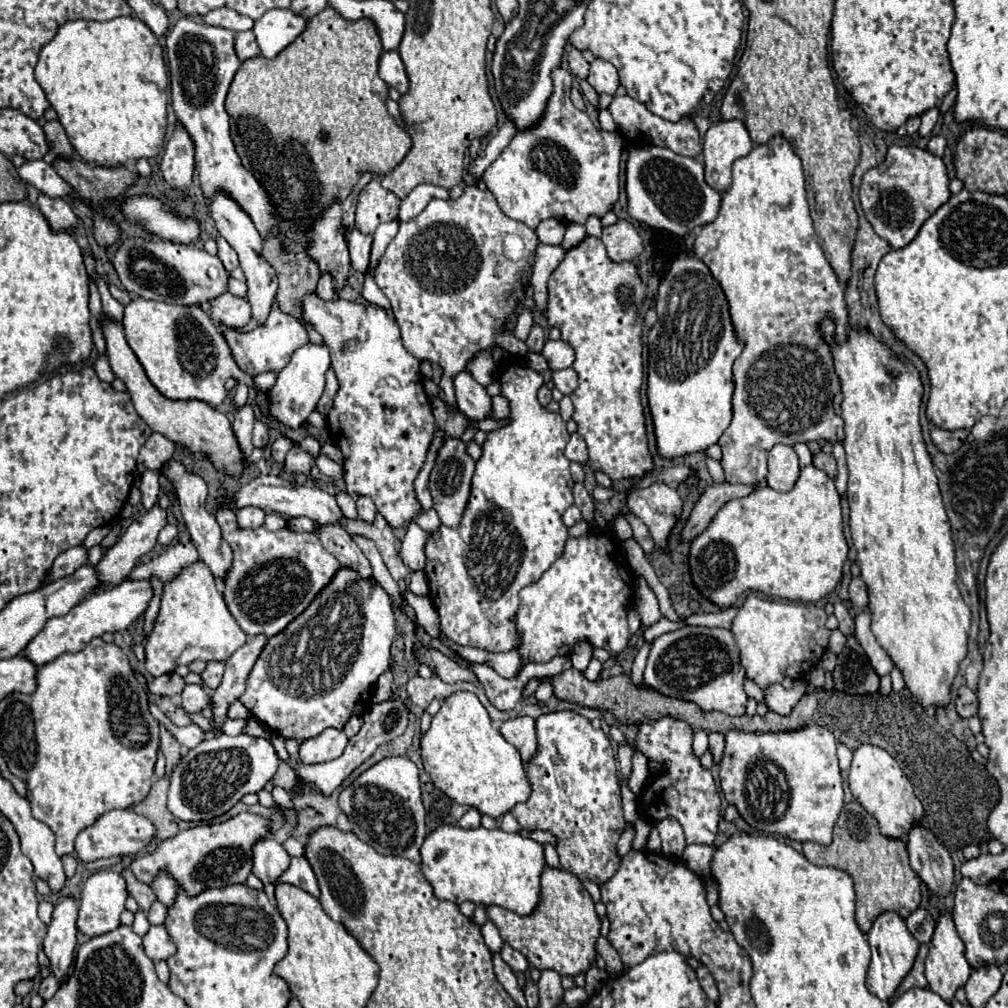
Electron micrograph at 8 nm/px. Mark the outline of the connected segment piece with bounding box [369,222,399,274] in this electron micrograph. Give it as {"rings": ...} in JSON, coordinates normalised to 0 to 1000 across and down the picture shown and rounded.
{"rings":[[[382,220],[378,222],[372,232],[370,232],[370,244],[368,244],[368,260],[366,260],[366,272],[370,272],[370,268],[374,266],[382,246],[386,244],[386,240],[392,236],[392,230],[394,230],[396,222],[394,220]]]}

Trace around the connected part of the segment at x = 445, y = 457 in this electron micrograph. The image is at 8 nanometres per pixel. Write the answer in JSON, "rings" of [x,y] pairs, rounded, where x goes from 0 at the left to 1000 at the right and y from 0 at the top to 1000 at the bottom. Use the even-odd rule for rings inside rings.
{"rings":[[[443,433],[434,448],[432,462],[426,470],[426,486],[430,492],[430,504],[436,510],[439,522],[447,522],[447,524],[455,522],[461,502],[465,498],[469,468],[471,468],[471,456],[463,450],[463,438],[459,438],[457,435]]]}

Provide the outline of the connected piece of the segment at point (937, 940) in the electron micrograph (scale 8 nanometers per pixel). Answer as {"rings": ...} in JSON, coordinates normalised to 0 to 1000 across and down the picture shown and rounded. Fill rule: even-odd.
{"rings":[[[936,905],[928,921],[924,942],[918,954],[918,968],[922,982],[932,986],[939,996],[945,994],[949,980],[953,980],[963,966],[963,958],[955,948],[955,935],[947,925],[943,907]]]}

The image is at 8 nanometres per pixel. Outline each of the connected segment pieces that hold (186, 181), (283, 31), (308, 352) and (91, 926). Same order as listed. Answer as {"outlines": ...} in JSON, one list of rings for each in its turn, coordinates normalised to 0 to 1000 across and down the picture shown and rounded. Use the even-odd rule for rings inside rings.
{"outlines":[[[[178,123],[166,143],[160,161],[160,171],[170,185],[184,188],[189,183],[191,169],[193,169],[193,145],[186,129]]],[[[267,10],[261,14],[251,26],[259,54],[263,58],[273,58],[303,30],[305,22],[305,18],[289,10]]],[[[303,341],[299,343],[287,357],[287,361],[275,371],[273,383],[265,387],[265,397],[267,397],[267,411],[279,419],[281,423],[287,425],[297,425],[305,413],[313,407],[320,385],[322,385],[322,369],[328,363],[328,355],[324,349],[324,343],[318,341]]],[[[98,863],[88,869],[80,883],[80,899],[76,911],[76,923],[86,931],[114,923],[124,903],[126,883],[118,865]]]]}

